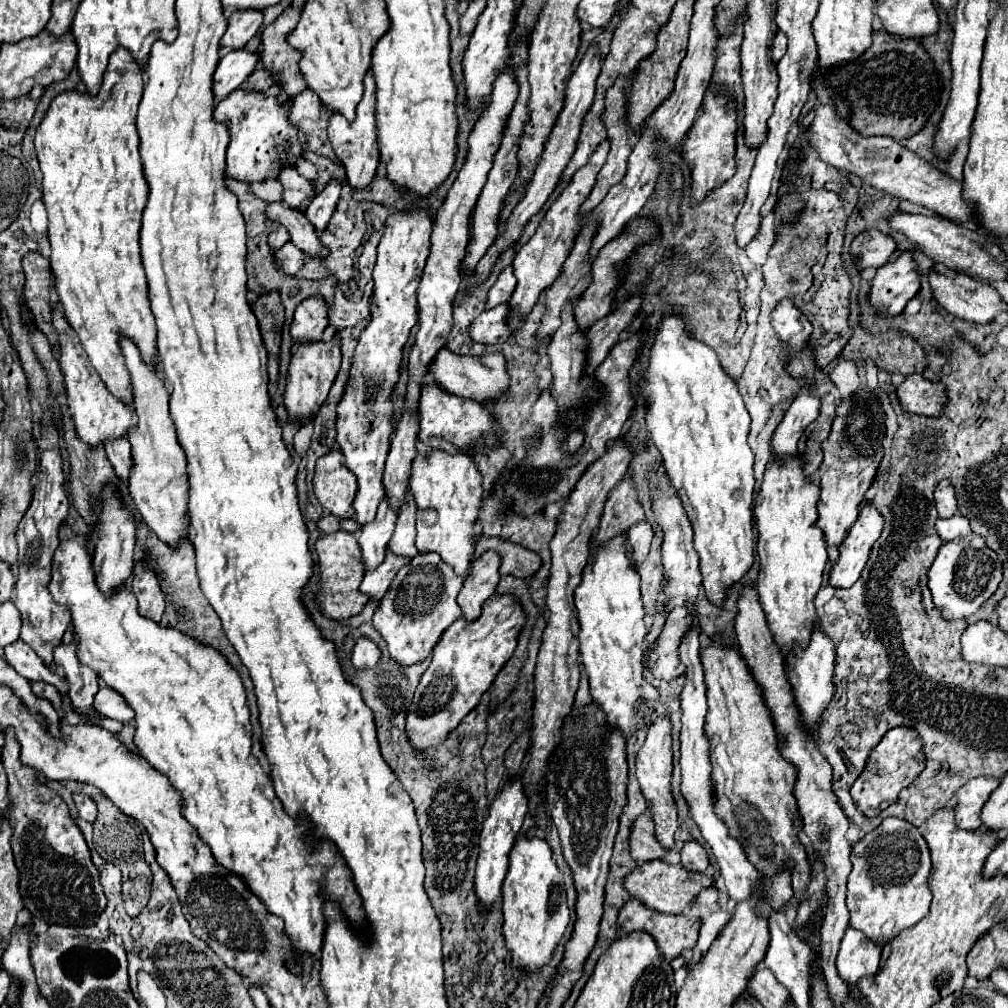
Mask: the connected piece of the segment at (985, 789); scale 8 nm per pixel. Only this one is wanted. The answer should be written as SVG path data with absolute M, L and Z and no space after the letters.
M977 777L971 779L967 785L961 787L961 791L957 791L957 805L955 805L955 817L957 817L957 825L961 829L967 831L975 831L979 829L981 823L981 807L985 803L985 799L989 799L989 795L999 787L1001 779L995 777Z

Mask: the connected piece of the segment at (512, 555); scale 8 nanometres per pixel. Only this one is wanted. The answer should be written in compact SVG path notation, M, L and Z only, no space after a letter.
M481 537L477 541L475 557L483 555L487 549L495 549L499 553L501 575L515 575L519 579L531 579L541 567L541 557L521 545L515 545L509 541L499 541L493 537Z

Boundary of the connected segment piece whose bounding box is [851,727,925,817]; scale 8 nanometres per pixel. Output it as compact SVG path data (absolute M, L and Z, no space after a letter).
M895 727L885 733L881 743L871 751L865 769L857 777L857 781L851 787L853 801L859 805L859 809L865 811L867 817L875 817L881 809L891 805L891 799L899 797L899 791L909 787L915 777L925 767L925 753L921 737L911 727Z

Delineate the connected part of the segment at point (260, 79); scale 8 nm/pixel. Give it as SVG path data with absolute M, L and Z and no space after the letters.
M255 69L253 75L241 85L241 89L253 89L253 91L267 91L269 87L275 85L275 77L273 73L269 73L269 69Z

